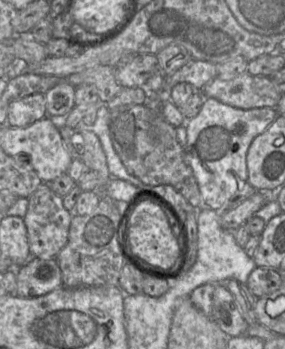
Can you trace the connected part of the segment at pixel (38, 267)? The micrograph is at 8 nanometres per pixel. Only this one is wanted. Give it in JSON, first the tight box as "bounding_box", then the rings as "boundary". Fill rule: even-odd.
{"bounding_box":[17,258,63,298],"boundary":[[[55,258],[30,259],[17,270],[17,289],[19,297],[32,298],[45,295],[63,286],[62,272]]]}

